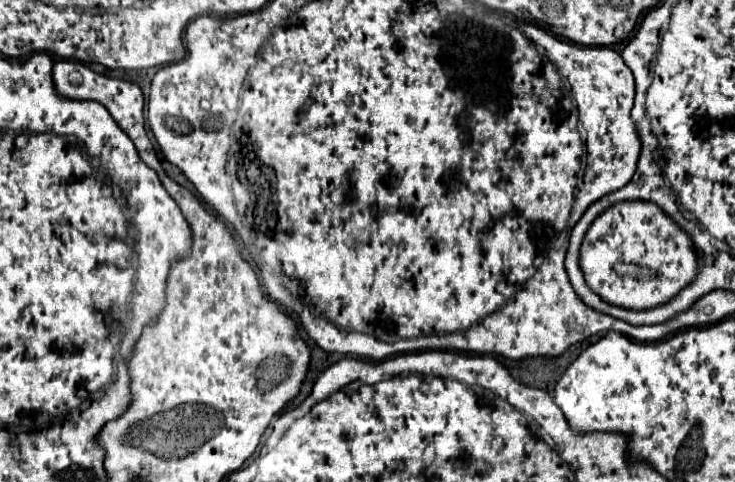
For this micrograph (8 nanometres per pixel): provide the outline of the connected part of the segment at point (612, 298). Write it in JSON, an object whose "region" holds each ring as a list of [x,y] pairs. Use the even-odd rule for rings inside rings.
{"region":[[[617,203],[609,211],[603,211],[585,233],[585,243],[581,243],[581,271],[585,271],[585,281],[591,291],[597,291],[601,299],[617,307],[627,307],[633,311],[647,311],[657,305],[669,303],[679,291],[683,291],[697,277],[699,263],[693,239],[685,229],[677,227],[661,207],[655,203]]]}

